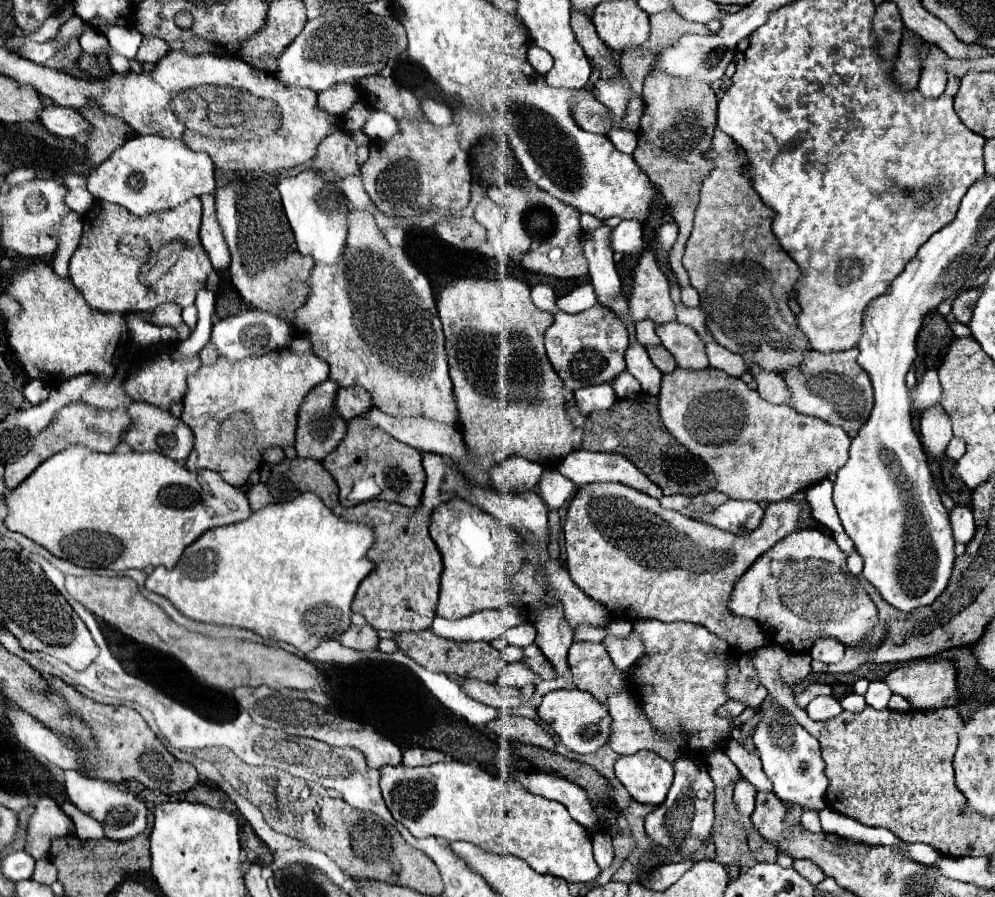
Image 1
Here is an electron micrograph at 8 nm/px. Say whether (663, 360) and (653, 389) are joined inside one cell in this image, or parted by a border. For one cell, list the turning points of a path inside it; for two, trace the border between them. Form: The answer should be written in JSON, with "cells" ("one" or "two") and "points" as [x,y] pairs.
{"cells":"two","points":[[647,348],[652,363],[663,374]]}

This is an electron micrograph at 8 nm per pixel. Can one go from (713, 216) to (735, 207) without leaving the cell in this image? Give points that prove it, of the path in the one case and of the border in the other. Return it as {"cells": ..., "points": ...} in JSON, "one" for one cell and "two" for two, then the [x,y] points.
{"cells":"one","points":[[722,213]]}

